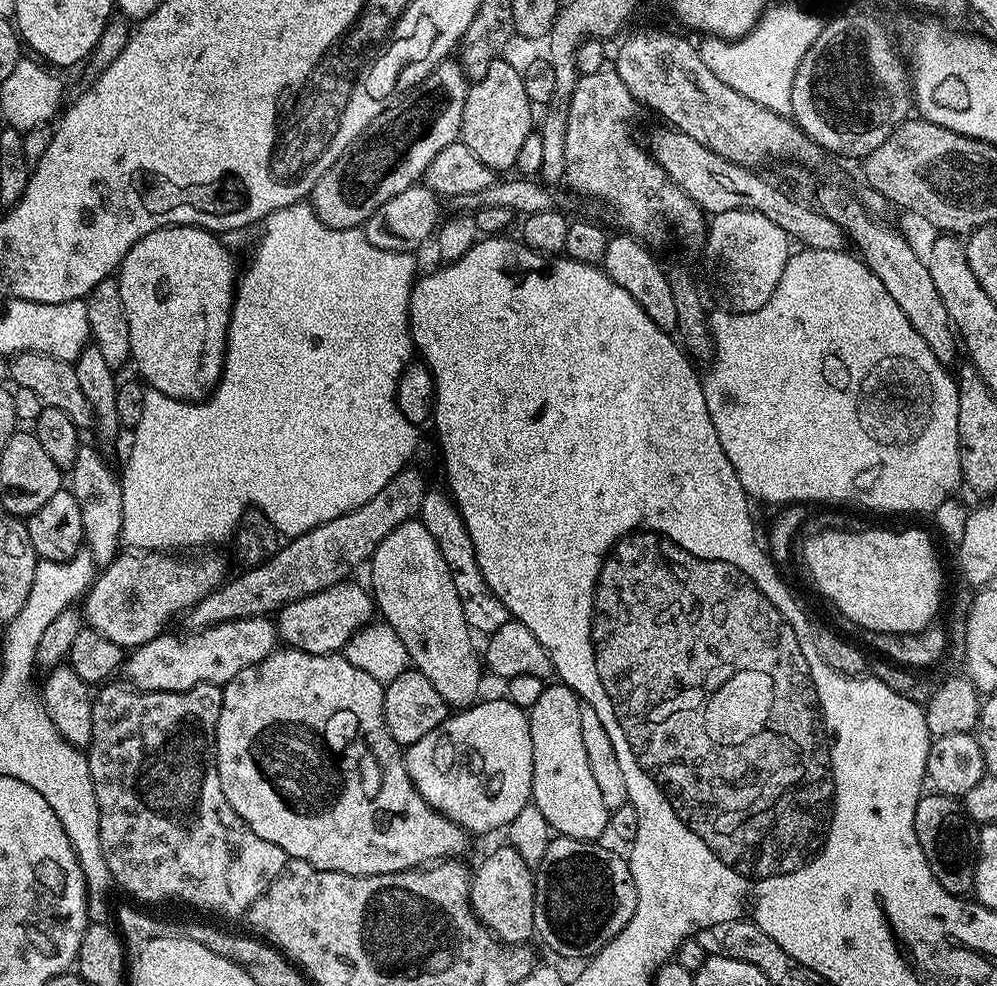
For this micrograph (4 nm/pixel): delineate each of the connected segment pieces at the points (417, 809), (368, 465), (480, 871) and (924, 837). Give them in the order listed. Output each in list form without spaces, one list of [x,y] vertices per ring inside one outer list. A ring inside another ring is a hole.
[[[287,646],[269,654],[262,662],[242,670],[229,684],[223,685],[222,706],[218,714],[216,727],[216,765],[218,778],[222,782],[222,794],[226,794],[226,802],[234,806],[234,810],[258,834],[258,838],[266,838],[266,842],[274,842],[274,846],[282,846],[288,857],[301,860],[318,870],[330,870],[338,874],[354,874],[355,876],[373,876],[374,874],[394,874],[404,872],[408,868],[423,868],[441,860],[463,857],[468,848],[469,833],[447,820],[440,812],[434,811],[418,794],[412,785],[410,774],[404,765],[404,752],[401,745],[386,730],[384,721],[384,690],[381,681],[370,678],[366,670],[358,670],[342,654],[319,656],[299,652],[297,648]]]
[[[308,202],[291,204],[282,210],[274,210],[264,219],[259,231],[260,230],[260,241],[256,244],[256,253],[253,254],[252,261],[250,261],[245,268],[243,265],[236,282],[236,290],[232,298],[232,317],[230,318],[230,326],[228,327],[228,348],[224,351],[224,373],[220,375],[220,383],[212,389],[207,398],[195,402],[191,400],[175,400],[153,388],[148,388],[147,391],[145,391],[144,401],[142,402],[142,422],[138,422],[138,426],[131,433],[132,449],[129,450],[128,461],[124,464],[124,476],[121,475],[119,477],[120,493],[122,494],[122,534],[120,535],[120,539],[129,549],[167,553],[169,550],[180,550],[176,548],[196,548],[192,550],[200,550],[203,549],[200,548],[203,544],[220,544],[227,536],[229,539],[229,537],[233,535],[234,525],[238,520],[236,496],[240,500],[248,499],[249,502],[252,503],[249,505],[255,506],[261,514],[278,529],[281,537],[291,538],[293,536],[301,536],[303,532],[314,530],[318,526],[322,526],[326,522],[330,522],[350,510],[358,510],[358,506],[370,502],[370,498],[374,498],[374,494],[378,494],[378,490],[382,490],[382,486],[389,484],[389,482],[406,467],[409,461],[411,461],[408,459],[416,452],[416,443],[420,440],[420,436],[416,432],[419,431],[417,425],[411,424],[406,418],[406,414],[402,414],[398,410],[396,387],[398,386],[398,378],[402,374],[402,370],[410,363],[414,356],[412,330],[408,327],[408,307],[410,306],[412,287],[418,279],[415,260],[417,257],[411,252],[378,251],[373,244],[368,243],[368,239],[365,238],[360,228],[331,228],[330,226],[326,226],[316,217],[316,212],[313,210],[311,203]],[[236,480],[241,480],[240,489],[238,489],[237,492]]]
[[[511,846],[496,848],[480,865],[476,872],[471,873],[472,889],[470,898],[472,899],[472,910],[477,918],[488,927],[493,936],[502,944],[528,944],[533,939],[536,931],[534,922],[534,898],[536,897],[536,881],[534,879],[533,869],[524,861],[522,854]]]
[[[921,795],[914,810],[914,834],[918,834],[918,846],[922,846],[922,854],[926,854],[926,862],[941,886],[950,894],[967,897],[974,886],[976,873],[978,825],[968,817],[959,799],[931,795]]]

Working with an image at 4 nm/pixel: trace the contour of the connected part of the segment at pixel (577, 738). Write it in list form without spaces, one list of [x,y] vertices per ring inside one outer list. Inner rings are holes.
[[[552,683],[542,690],[538,702],[527,709],[530,742],[534,746],[531,803],[542,810],[542,818],[546,818],[553,833],[596,842],[601,839],[600,835],[608,832],[610,809],[602,802],[586,758],[586,745],[582,742],[582,701],[573,688]]]

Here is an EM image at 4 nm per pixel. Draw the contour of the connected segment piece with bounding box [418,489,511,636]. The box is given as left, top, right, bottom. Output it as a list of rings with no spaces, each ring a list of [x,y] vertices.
[[[429,489],[424,495],[418,518],[433,535],[434,542],[437,542],[442,558],[450,569],[451,582],[458,593],[458,600],[469,628],[478,634],[482,632],[484,636],[496,632],[499,626],[504,626],[511,619],[511,616],[502,600],[486,585],[481,567],[478,566],[473,542],[470,541],[470,534],[451,497],[443,489]]]

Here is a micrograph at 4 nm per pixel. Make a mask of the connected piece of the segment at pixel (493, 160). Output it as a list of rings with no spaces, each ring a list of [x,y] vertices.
[[[508,58],[498,59],[492,63],[490,70],[486,70],[486,78],[475,81],[469,87],[466,94],[466,106],[462,110],[460,140],[468,147],[470,154],[478,158],[478,162],[490,166],[497,174],[504,174],[507,168],[515,169],[518,153],[522,145],[526,143],[526,138],[534,130],[532,112],[534,112],[534,105],[530,102],[530,98],[526,98],[526,86],[521,69],[515,68]]]

